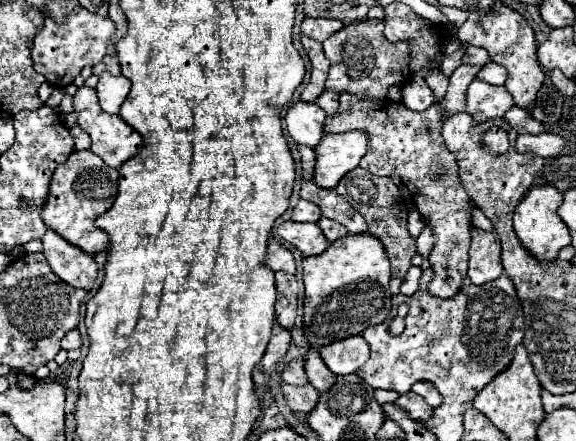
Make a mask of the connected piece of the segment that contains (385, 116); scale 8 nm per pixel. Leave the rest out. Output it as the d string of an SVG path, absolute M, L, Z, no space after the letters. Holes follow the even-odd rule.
M463 64L455 70L449 78L449 90L443 104L435 102L431 108L423 112L411 112L403 108L401 102L393 102L389 98L369 98L363 96L357 100L355 94L341 92L339 110L335 116L327 116L325 120L325 134L341 134L351 130L361 130L369 136L367 152L361 158L361 168L369 170L377 176L391 176L399 174L403 184L409 188L417 210L421 212L425 224L433 230L437 242L429 256L431 268L435 272L433 280L427 286L427 292L437 298L451 298L459 292L463 278L467 276L467 250L471 238L471 200L467 192L463 192L463 184L457 176L457 160L447 152L447 146L441 138L441 124L445 116L463 108L467 86L473 82L481 66ZM441 108L445 116L441 114Z

